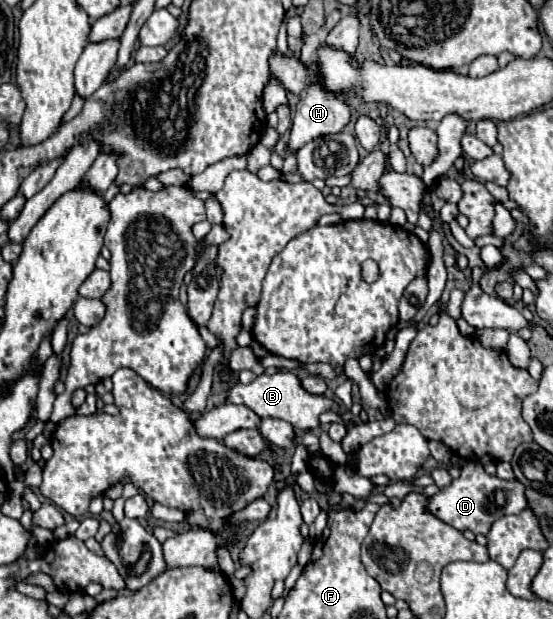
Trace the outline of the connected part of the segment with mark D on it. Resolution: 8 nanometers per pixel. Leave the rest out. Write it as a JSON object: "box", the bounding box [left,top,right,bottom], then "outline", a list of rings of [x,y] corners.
{"box":[426,461,526,535],"outline":[[[468,461],[460,477],[454,479],[448,487],[442,487],[436,495],[428,499],[426,509],[440,521],[452,525],[458,531],[472,531],[472,533],[482,533],[486,535],[490,531],[490,525],[498,521],[502,515],[512,515],[520,513],[526,509],[526,497],[524,497],[524,485],[520,481],[502,481],[496,475],[488,475],[482,469],[482,463],[478,461]]]}

